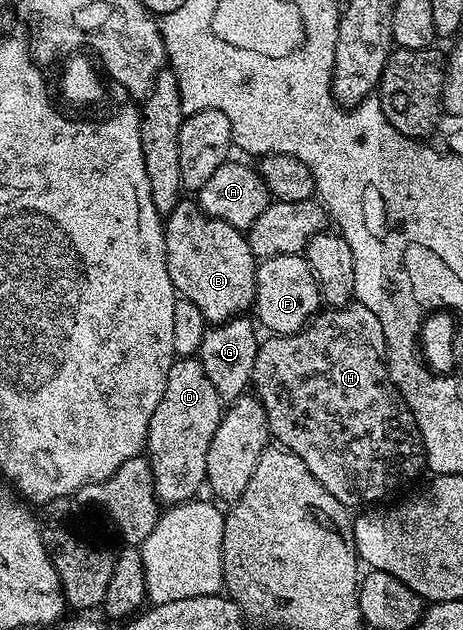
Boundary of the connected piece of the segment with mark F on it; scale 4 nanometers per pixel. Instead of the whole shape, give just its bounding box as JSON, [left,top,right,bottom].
[254,254,321,335]

